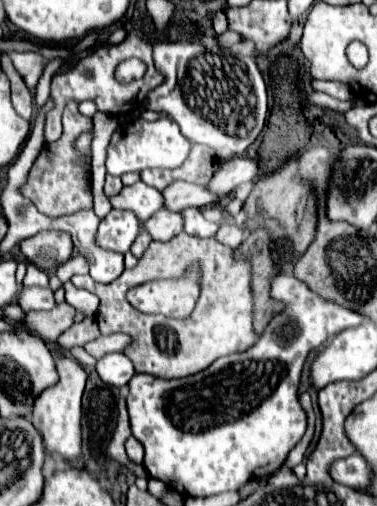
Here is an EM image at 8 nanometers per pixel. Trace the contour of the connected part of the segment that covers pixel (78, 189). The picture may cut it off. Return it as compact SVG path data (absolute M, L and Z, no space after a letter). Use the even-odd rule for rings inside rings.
M69 102L63 110L63 134L53 144L45 144L39 152L37 160L33 162L33 168L27 174L27 182L21 186L21 194L29 198L45 216L57 218L63 214L73 214L79 210L91 210L93 208L93 196L87 192L89 184L89 164L85 158L75 150L73 140L81 134L93 128L91 118L83 116L77 110L77 102Z

